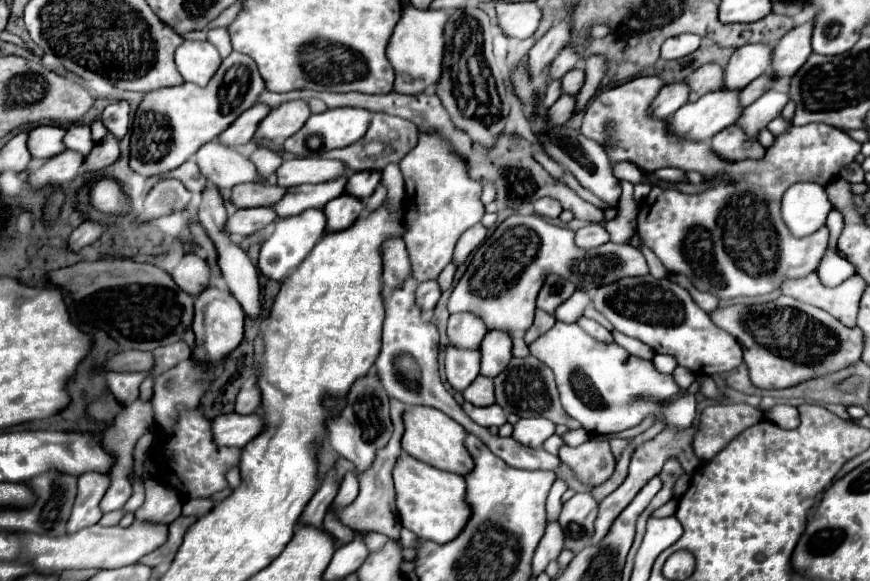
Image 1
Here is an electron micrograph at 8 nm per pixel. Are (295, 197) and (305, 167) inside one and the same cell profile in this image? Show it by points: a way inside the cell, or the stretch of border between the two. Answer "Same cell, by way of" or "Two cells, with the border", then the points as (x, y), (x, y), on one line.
Two cells, with the border (287, 189), (302, 184), (319, 184), (322, 182), (328, 182), (328, 180), (338, 178), (338, 176), (349, 175)

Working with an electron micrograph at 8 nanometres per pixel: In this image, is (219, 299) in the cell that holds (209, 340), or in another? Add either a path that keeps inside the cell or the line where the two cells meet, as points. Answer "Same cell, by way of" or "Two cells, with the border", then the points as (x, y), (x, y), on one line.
Same cell, by way of (208, 320)

